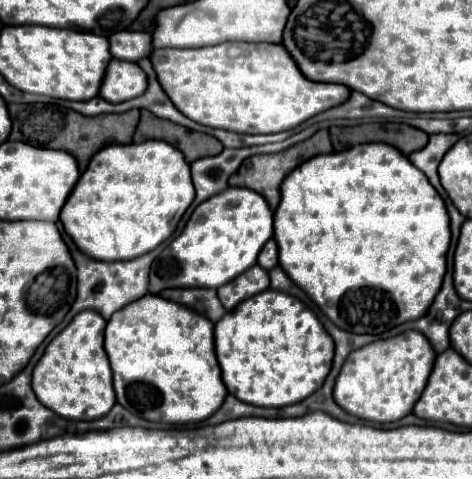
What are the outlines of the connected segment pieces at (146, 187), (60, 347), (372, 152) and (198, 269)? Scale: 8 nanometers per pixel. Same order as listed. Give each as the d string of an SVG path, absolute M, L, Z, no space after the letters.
M165 141L107 145L89 161L59 219L73 243L91 259L135 259L173 235L193 197L189 165L173 145Z
M81 311L73 321L47 345L35 365L31 387L37 399L65 419L93 421L103 417L115 405L111 367L103 349L105 319L97 311Z
M361 143L353 145L339 153L327 153L317 155L295 167L285 181L281 183L281 203L275 211L275 241L279 247L279 267L291 277L291 281L301 287L317 305L319 309L333 321L337 327L351 331L351 333L371 333L381 335L405 321L419 319L429 309L429 303L433 303L433 295L437 295L437 287L441 287L441 279L445 275L447 267L447 249L451 241L449 231L449 215L445 209L445 203L441 195L435 191L435 187L425 179L423 171L417 171L413 163L395 147L387 143Z
M227 187L219 195L197 205L183 233L155 259L149 273L149 291L159 293L167 287L221 287L257 263L261 247L271 237L273 211L267 201L257 191Z

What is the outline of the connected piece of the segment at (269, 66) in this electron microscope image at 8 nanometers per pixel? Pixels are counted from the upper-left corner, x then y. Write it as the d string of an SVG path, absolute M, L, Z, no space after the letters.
M227 41L211 47L192 49L164 48L151 53L151 65L157 73L157 79L173 105L189 119L207 125L219 127L237 133L279 133L297 127L309 117L327 111L349 97L349 89L335 83L313 83L301 77L293 59L281 45L273 43L243 43Z

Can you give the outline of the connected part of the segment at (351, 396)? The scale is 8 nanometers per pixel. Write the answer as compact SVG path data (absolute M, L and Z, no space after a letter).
M405 331L397 337L369 343L349 355L335 381L333 397L339 407L361 419L377 423L397 421L413 411L413 405L425 389L435 357L431 343L419 331Z

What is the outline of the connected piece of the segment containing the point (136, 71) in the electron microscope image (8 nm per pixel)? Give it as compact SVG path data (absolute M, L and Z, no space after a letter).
M111 59L101 81L99 97L107 99L109 103L121 103L145 93L145 87L147 79L137 63Z

